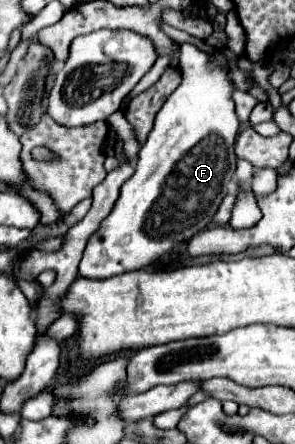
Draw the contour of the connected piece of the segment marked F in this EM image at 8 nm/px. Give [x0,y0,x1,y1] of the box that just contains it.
[80,43,240,279]

